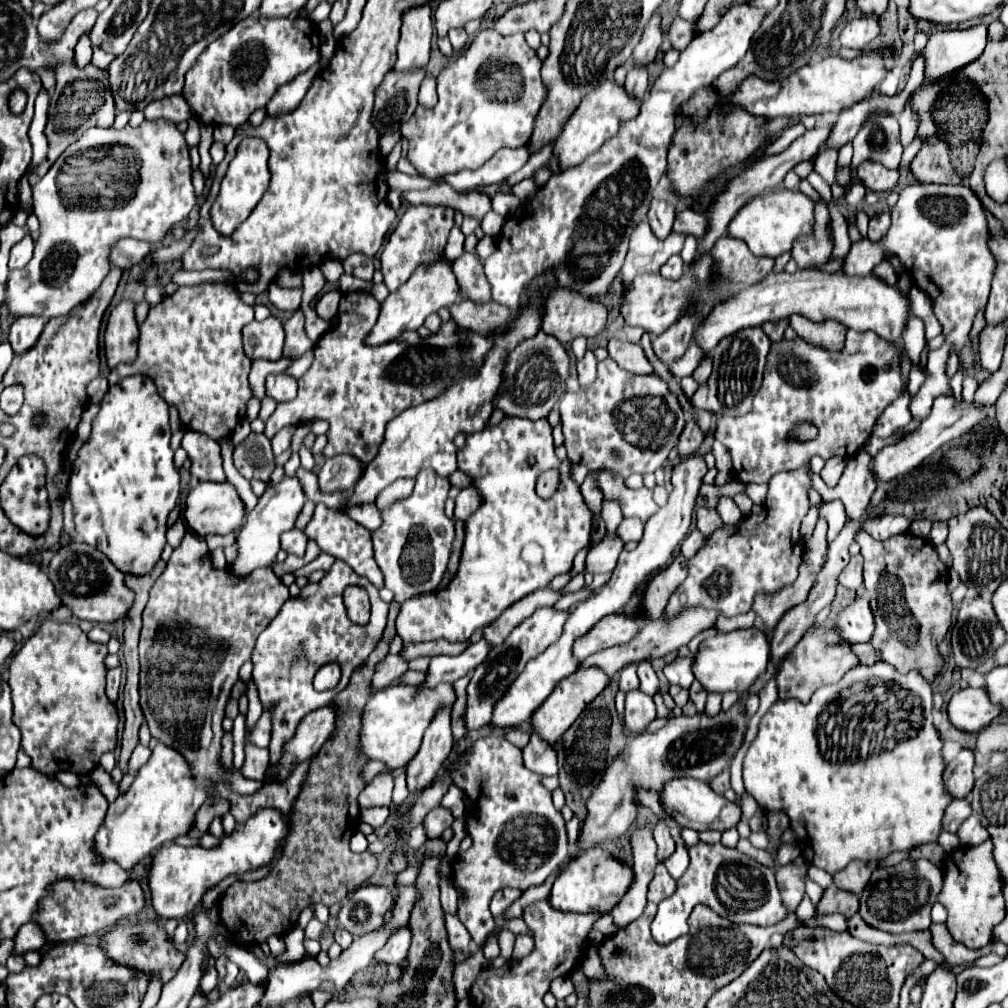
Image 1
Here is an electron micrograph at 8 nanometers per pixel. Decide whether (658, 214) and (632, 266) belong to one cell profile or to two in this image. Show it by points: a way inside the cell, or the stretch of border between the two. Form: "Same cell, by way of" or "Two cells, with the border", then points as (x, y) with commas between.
Two cells, with the border (647, 220), (653, 234), (661, 240), (667, 238), (672, 232)

